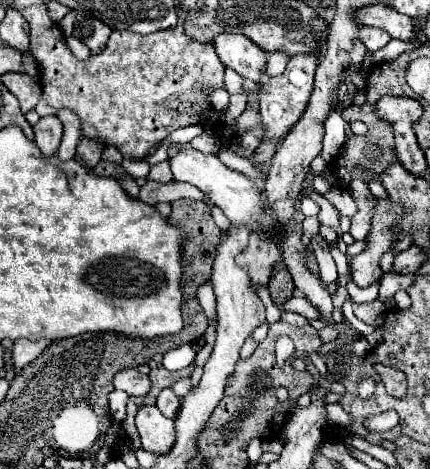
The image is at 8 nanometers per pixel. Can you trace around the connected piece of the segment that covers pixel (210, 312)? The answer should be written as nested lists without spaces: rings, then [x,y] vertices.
[[[211,281],[203,287],[199,287],[199,301],[201,301],[201,307],[207,315],[207,321],[211,325],[215,325],[217,323],[217,311],[215,311],[215,295],[211,291]]]

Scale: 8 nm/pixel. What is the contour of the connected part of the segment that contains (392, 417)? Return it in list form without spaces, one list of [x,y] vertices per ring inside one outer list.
[[[385,411],[385,413],[381,413],[381,415],[373,415],[373,417],[367,417],[365,421],[363,421],[363,425],[365,425],[365,429],[369,431],[369,433],[383,433],[383,431],[389,431],[389,429],[393,429],[395,425],[397,425],[397,415],[395,415],[395,411]]]

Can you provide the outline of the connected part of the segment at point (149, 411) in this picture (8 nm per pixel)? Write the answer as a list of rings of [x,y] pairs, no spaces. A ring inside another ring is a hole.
[[[143,405],[137,411],[137,429],[141,447],[151,453],[167,451],[167,447],[171,447],[171,439],[175,439],[173,419],[165,417],[155,405]]]

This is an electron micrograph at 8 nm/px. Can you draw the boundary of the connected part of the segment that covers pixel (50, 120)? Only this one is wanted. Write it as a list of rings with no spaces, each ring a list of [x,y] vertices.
[[[55,115],[41,117],[33,129],[35,129],[35,143],[39,145],[39,149],[45,155],[53,155],[59,149],[63,137],[63,123],[59,121],[59,117]]]

